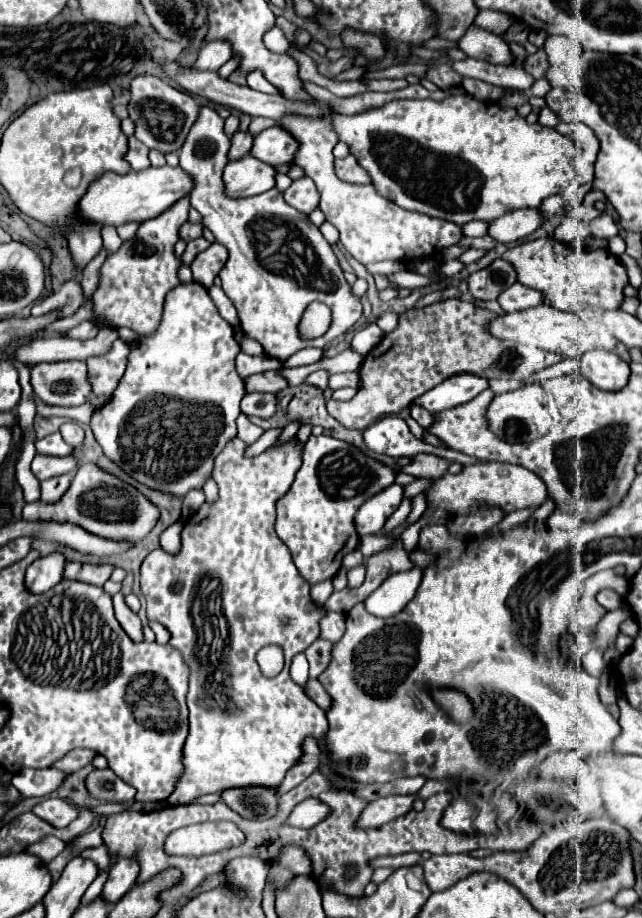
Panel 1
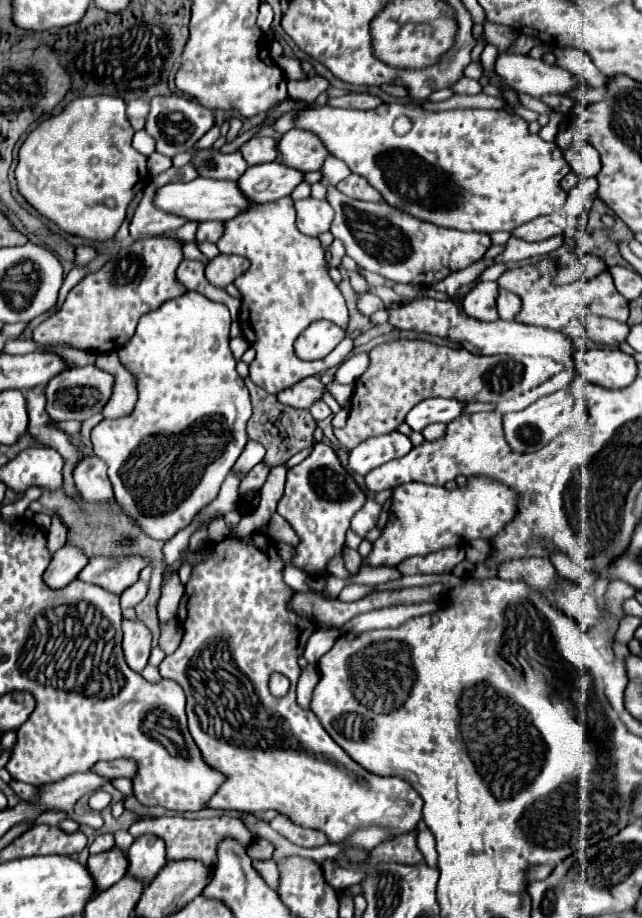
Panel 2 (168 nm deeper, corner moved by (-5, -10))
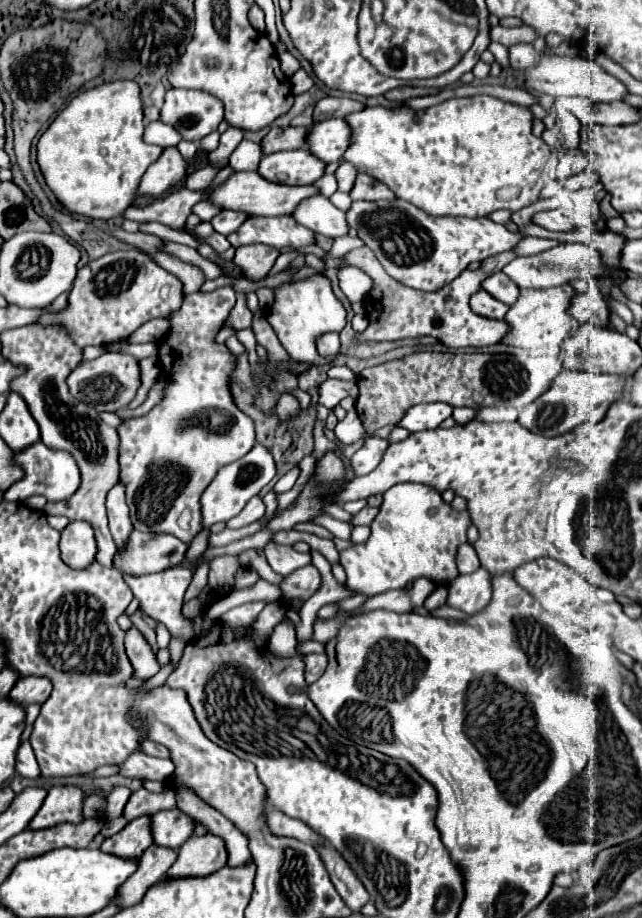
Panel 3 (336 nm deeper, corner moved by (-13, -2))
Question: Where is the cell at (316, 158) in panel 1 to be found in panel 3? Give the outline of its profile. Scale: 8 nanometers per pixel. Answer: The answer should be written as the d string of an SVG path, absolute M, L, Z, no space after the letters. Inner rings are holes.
M393 199L393 201L355 201L347 213L347 223L349 227L355 227L359 237L365 241L367 247L371 247L375 251L375 257L379 259L379 263L383 265L383 269L399 283L417 289L417 291L439 291L443 285L451 283L453 279L457 279L461 275L461 271L467 269L469 263L473 261L483 261L491 255L503 253L513 249L521 239L525 237L545 237L545 239L557 239L561 243L589 243L591 241L591 233L587 229L573 229L567 233L557 233L557 231L547 231L545 227L537 225L537 223L529 223L525 227L521 227L517 233L505 229L505 225L501 223L493 223L491 219L483 217L483 219L471 219L471 217L433 217L421 209L417 209L415 205L401 201L401 199Z

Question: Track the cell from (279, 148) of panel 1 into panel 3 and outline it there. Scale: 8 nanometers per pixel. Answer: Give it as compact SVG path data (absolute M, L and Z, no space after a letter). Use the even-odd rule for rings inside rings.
M327 119L315 123L307 135L309 151L321 157L325 163L339 161L351 145L351 127L345 119Z

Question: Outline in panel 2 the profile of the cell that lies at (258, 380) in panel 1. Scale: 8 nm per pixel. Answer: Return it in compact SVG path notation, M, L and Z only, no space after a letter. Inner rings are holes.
M305 377L297 385L279 391L277 399L285 405L307 409L311 407L313 401L321 399L321 391L323 391L323 383L317 377Z

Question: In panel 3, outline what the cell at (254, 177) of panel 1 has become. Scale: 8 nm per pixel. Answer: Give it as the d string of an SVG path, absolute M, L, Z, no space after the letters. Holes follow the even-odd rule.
M299 149L263 155L259 173L273 183L313 185L319 177L323 177L325 167L327 165L309 153L309 149Z

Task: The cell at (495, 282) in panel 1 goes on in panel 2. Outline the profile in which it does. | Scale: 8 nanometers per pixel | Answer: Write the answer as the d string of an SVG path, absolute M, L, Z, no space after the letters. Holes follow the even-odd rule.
M481 281L463 299L463 309L473 319L495 321L495 319L499 319L497 295L499 295L497 281Z

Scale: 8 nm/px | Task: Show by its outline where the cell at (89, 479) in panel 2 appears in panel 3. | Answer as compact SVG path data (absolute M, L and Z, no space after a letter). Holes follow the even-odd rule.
M117 483L107 497L107 515L109 515L109 529L113 535L113 541L117 549L123 549L127 545L127 539L133 531L131 519L129 519L129 507L125 503L125 489L121 489L121 483Z

